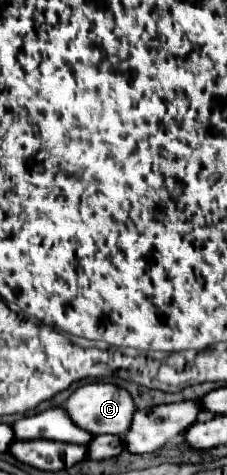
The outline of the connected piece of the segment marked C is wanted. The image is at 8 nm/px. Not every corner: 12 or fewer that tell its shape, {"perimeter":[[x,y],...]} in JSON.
{"perimeter":[[110,383],[82,385],[66,401],[90,435],[124,435],[136,407]]}

